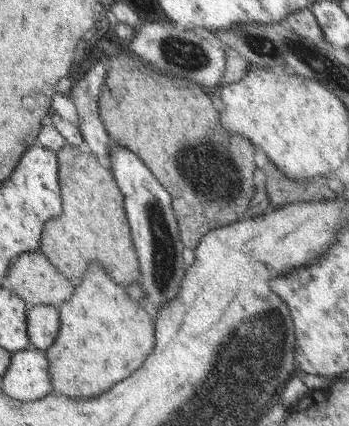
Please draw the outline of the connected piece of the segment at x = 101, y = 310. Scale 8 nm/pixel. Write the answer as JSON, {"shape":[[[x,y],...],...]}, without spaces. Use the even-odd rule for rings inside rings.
{"shape":[[[100,262],[92,265],[94,267],[90,267],[90,271],[86,271],[86,279],[78,287],[78,291],[75,291],[74,295],[60,307],[61,330],[54,345],[47,350],[51,363],[51,374],[54,377],[54,387],[74,399],[98,397],[98,395],[110,391],[114,385],[118,385],[120,381],[124,381],[126,377],[136,373],[144,365],[146,357],[156,347],[155,319],[138,300],[128,295],[127,287],[118,285],[110,277],[110,273]]]}

